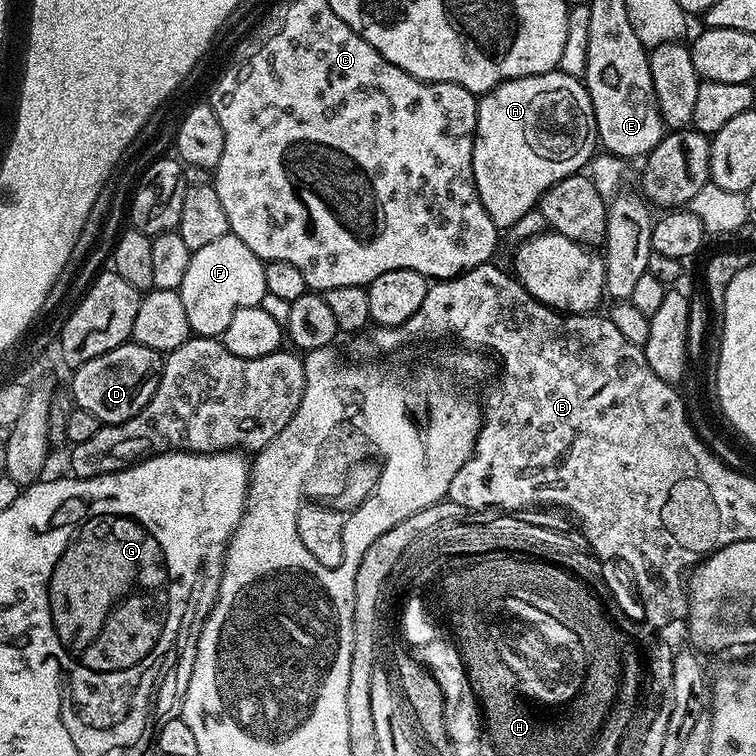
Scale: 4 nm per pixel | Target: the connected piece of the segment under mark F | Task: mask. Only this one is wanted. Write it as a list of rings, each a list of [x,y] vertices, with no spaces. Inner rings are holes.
[[[231,234],[193,252],[178,290],[182,306],[186,306],[189,329],[200,338],[220,338],[238,310],[260,307],[266,293],[264,266],[265,261],[259,260],[246,242]]]

